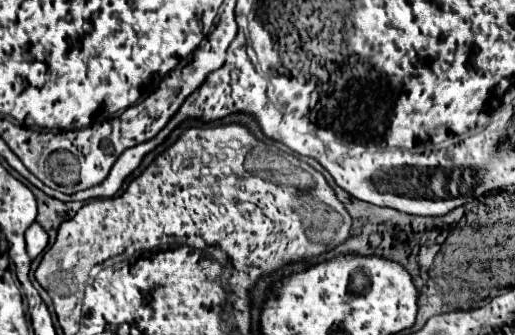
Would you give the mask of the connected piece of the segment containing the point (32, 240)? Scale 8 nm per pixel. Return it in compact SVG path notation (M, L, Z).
M33 222L31 228L25 232L25 240L27 240L27 252L29 252L31 258L37 258L45 250L45 246L49 242L47 232L37 222Z

